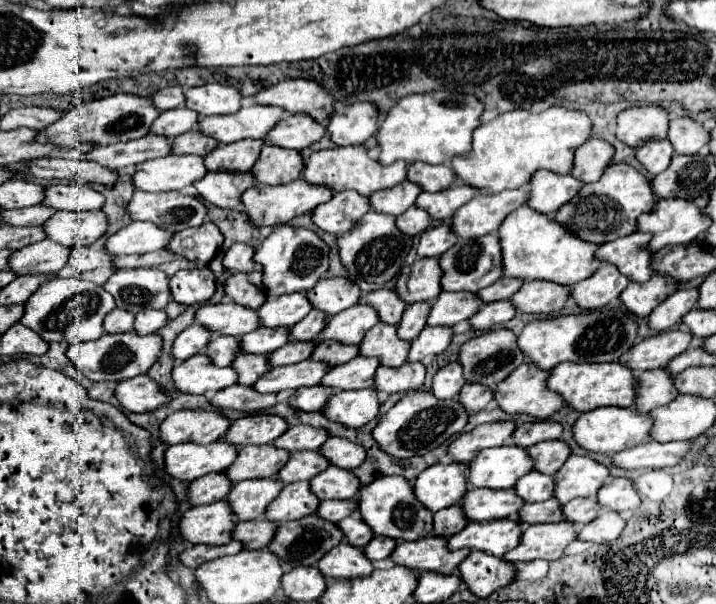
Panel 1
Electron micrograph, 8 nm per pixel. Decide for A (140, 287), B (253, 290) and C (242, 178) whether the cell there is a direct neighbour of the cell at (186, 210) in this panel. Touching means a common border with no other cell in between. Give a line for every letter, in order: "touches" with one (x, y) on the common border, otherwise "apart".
A: apart
B: apart
C: touches (199, 197)

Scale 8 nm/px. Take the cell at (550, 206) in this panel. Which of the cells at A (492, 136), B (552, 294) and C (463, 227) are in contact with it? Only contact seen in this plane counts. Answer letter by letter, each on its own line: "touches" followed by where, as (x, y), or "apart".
A: touches (548, 171)
B: apart
C: touches (526, 196)

